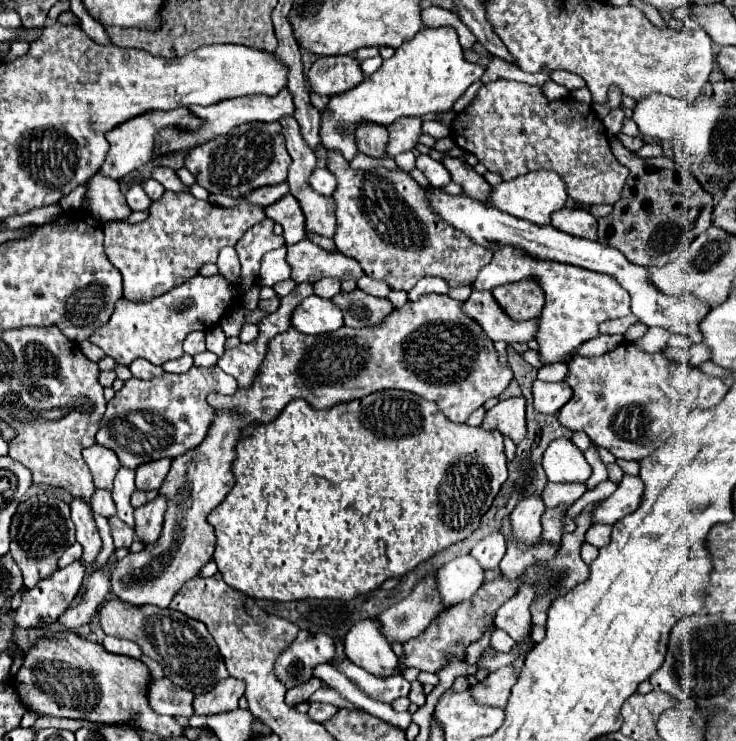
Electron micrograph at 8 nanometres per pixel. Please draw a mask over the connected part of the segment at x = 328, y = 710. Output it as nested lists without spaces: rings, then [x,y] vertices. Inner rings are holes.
[[[310,704],[308,716],[310,716],[310,720],[314,720],[314,722],[322,722],[322,720],[332,718],[336,712],[338,712],[338,708],[332,706],[332,704]]]

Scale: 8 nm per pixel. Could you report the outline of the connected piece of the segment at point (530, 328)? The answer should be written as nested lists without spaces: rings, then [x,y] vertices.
[[[472,290],[470,298],[464,304],[464,312],[474,318],[494,342],[530,342],[538,332],[538,320],[512,320],[504,310],[500,310],[500,304],[496,304],[492,292]]]

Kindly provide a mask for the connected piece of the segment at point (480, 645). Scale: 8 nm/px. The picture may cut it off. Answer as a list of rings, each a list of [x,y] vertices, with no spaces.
[[[490,622],[490,628],[484,630],[484,636],[480,638],[480,641],[471,644],[466,649],[466,662],[468,662],[468,664],[476,665],[480,659],[482,651],[488,647],[488,644],[490,644],[490,634],[492,634],[494,630],[496,630],[496,626],[494,626],[494,622]]]

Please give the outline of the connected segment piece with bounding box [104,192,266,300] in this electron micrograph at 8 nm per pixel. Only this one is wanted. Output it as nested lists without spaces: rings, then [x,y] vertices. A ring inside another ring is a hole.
[[[166,192],[150,206],[150,216],[144,222],[106,222],[104,252],[124,278],[124,298],[152,300],[196,276],[206,260],[216,262],[220,248],[234,246],[248,228],[264,218],[264,208],[260,206],[222,208],[186,192]]]

